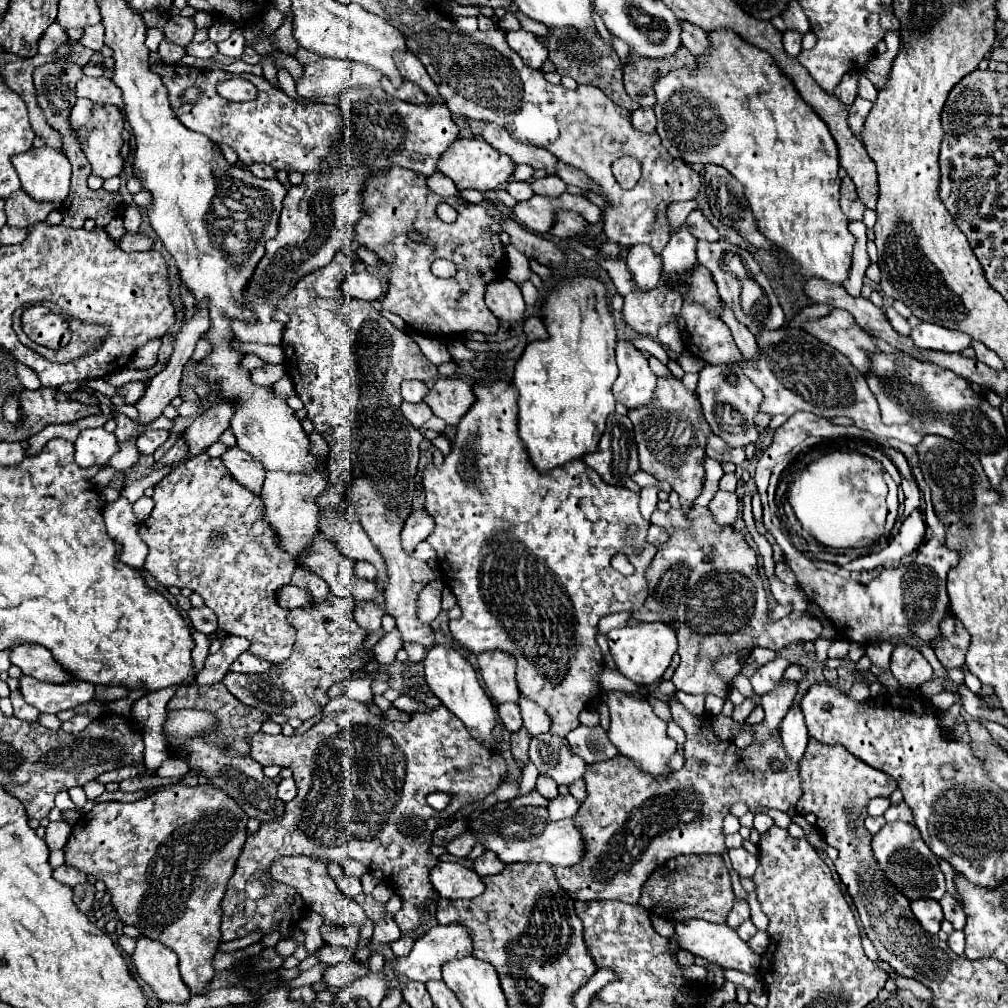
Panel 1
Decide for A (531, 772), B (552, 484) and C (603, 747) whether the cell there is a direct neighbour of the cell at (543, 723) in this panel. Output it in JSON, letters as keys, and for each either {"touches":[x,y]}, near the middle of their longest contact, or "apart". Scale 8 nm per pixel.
{"A":"apart","B":{"touches":[544,709]},"C":"apart"}

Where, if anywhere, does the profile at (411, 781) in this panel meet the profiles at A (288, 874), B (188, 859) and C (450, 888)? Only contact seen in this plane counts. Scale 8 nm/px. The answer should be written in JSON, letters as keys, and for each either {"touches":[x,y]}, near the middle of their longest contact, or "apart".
{"A":{"touches":[288,884]},"B":{"touches":[226,888]},"C":{"touches":[430,881]}}

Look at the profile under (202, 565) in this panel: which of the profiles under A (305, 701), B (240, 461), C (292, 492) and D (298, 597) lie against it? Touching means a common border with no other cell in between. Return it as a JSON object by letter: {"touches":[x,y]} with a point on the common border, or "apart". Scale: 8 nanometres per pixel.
{"A":{"touches":[294,639]},"B":{"touches":[237,479]},"C":{"touches":[274,529]},"D":{"touches":[277,599]}}

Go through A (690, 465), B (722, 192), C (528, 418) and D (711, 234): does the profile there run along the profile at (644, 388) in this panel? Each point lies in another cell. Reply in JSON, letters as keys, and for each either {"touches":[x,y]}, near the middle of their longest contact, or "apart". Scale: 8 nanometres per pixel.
{"A":{"touches":[652,398]},"B":"apart","C":{"touches":[617,371]},"D":"apart"}

